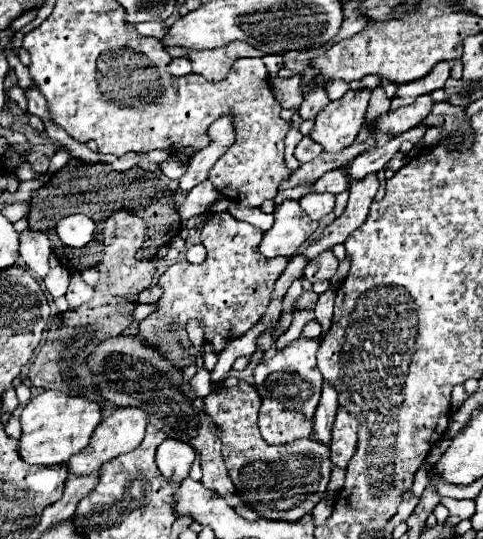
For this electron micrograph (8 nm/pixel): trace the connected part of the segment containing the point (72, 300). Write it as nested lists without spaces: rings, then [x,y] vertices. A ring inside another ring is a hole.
[[[71,272],[69,276],[71,276],[71,284],[69,284],[69,290],[67,290],[65,298],[67,298],[71,308],[77,308],[93,296],[93,288],[85,284],[85,280],[81,278],[81,272]]]

